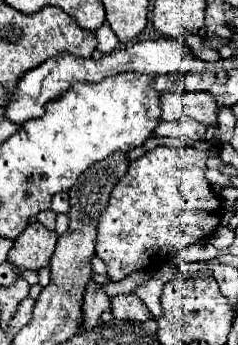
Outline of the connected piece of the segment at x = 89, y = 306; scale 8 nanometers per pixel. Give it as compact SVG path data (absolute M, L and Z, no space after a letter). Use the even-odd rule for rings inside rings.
M90 281L84 293L84 327L94 327L102 311L110 311L110 297L104 293L102 285Z

